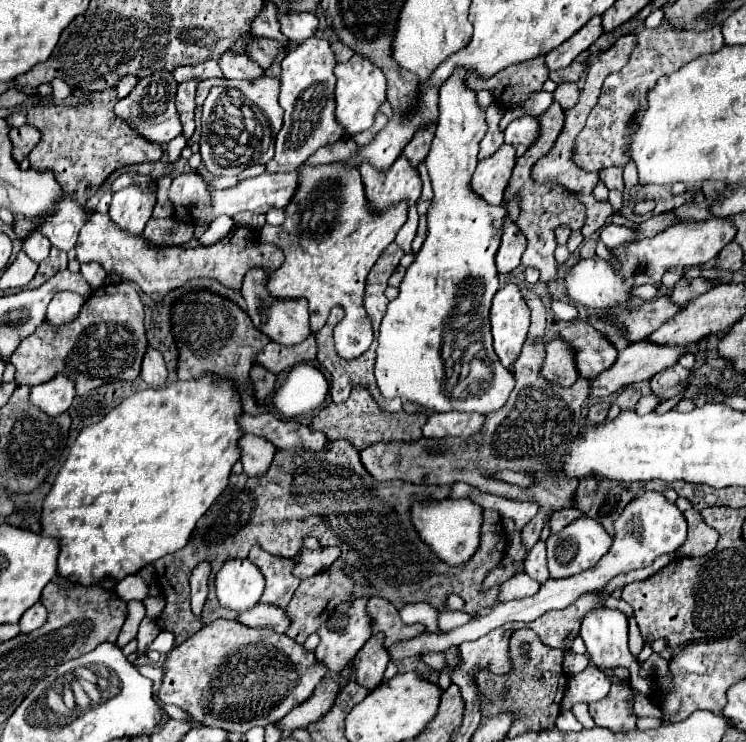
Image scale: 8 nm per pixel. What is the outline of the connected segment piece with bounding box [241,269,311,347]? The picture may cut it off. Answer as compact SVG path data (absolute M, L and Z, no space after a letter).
M253 269L249 271L249 275L245 275L245 283L243 283L243 299L247 301L247 313L253 321L253 325L263 331L271 341L279 343L279 345L299 345L303 343L309 335L309 311L307 311L307 303L305 299L293 299L293 301L281 301L281 299L271 299L267 293L267 273L261 269Z

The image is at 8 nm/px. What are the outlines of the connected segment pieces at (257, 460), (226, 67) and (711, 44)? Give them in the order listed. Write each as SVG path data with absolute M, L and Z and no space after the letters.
M243 435L239 441L239 451L241 451L241 463L247 475L263 475L273 457L275 457L275 447L267 439L261 439L257 435Z
M223 53L219 59L219 65L223 69L225 79L259 79L265 71L247 55L231 55L231 53Z
M661 25L657 29L637 29L637 47L629 55L629 63L609 75L605 79L601 97L597 105L591 109L587 117L587 125L577 137L575 149L573 149L573 161L577 167L585 171L599 173L605 167L611 165L627 165L629 163L629 123L633 121L633 115L643 111L647 107L647 93L657 85L659 77L671 75L677 69L681 69L685 63L719 51L725 43L721 37L721 27L713 27L709 31L697 33L697 31L675 31L669 25Z

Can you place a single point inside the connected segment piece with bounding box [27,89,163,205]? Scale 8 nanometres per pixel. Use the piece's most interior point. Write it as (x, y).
(82, 146)

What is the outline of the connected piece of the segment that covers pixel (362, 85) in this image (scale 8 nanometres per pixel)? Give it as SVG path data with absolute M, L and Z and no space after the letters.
M349 59L349 63L341 63L335 67L335 119L345 129L347 137L353 137L359 131L365 131L373 125L375 113L385 101L385 75L373 67L373 63L365 63L365 59Z

